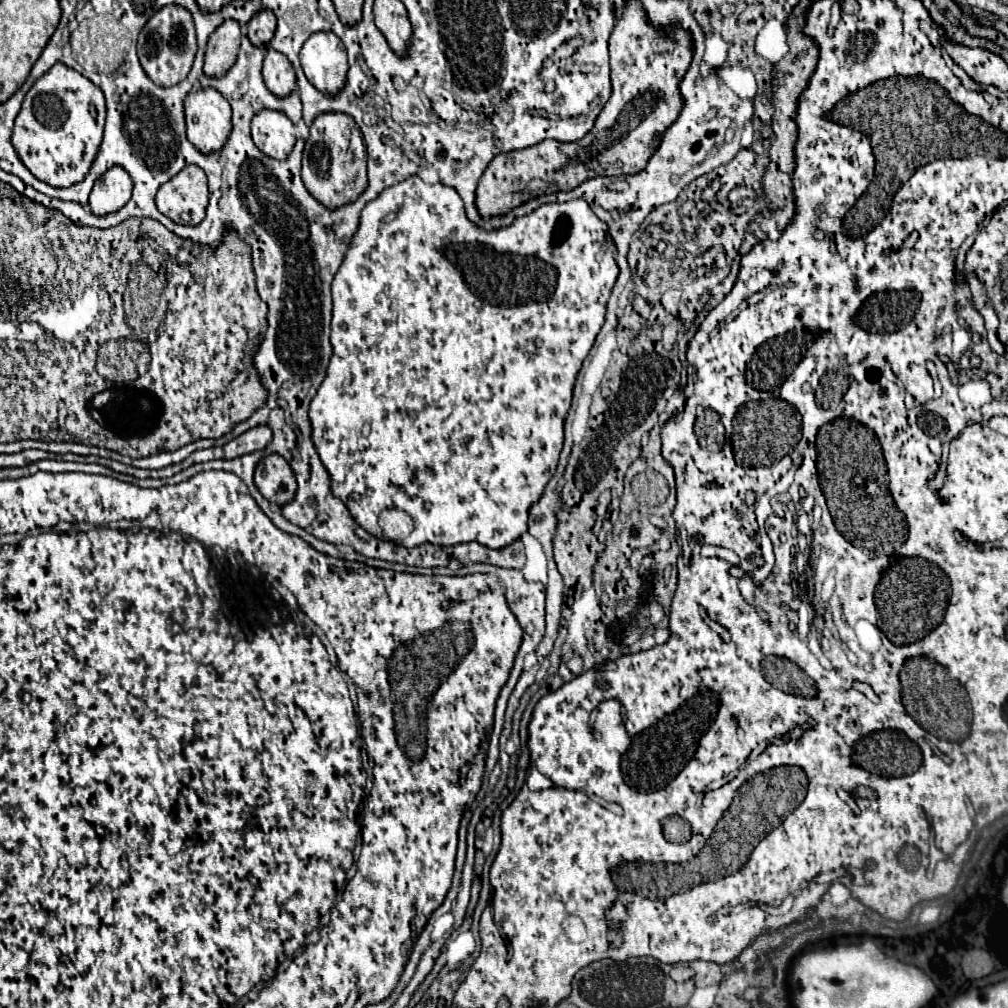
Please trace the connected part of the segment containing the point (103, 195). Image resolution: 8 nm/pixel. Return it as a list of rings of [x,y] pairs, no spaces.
[[[121,166],[109,168],[93,186],[89,196],[89,208],[97,216],[105,216],[109,212],[115,212],[127,204],[131,198],[133,180]]]

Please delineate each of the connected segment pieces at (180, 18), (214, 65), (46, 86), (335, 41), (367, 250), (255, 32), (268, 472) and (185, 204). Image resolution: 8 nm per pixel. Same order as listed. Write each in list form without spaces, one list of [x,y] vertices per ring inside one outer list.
[[[177,4],[163,6],[147,20],[147,24],[139,32],[137,54],[139,54],[141,66],[147,72],[147,76],[159,86],[173,86],[185,80],[185,76],[191,70],[195,52],[197,52],[195,24],[193,24],[191,12],[183,6],[177,6]]]
[[[225,20],[219,24],[213,34],[209,36],[207,50],[205,50],[205,74],[221,76],[235,64],[235,56],[239,52],[241,30],[237,20]]]
[[[57,62],[25,94],[21,112],[15,118],[13,146],[15,146],[15,152],[19,154],[21,162],[31,170],[31,174],[35,178],[39,178],[51,186],[65,188],[65,186],[77,184],[89,172],[91,160],[95,160],[101,138],[103,138],[103,126],[105,126],[103,92],[91,80],[87,80],[73,68],[67,68],[65,64]]]
[[[333,32],[311,34],[301,48],[301,66],[303,66],[307,80],[315,88],[319,88],[327,94],[337,94],[339,88],[343,88],[343,76],[347,76],[347,52],[345,52],[345,46],[339,40],[339,36]]]
[[[417,174],[387,186],[375,200],[367,202],[343,264],[333,278],[333,356],[325,380],[309,406],[311,440],[331,476],[331,492],[349,508],[353,520],[369,534],[381,536],[377,526],[379,512],[383,508],[405,510],[415,520],[411,536],[400,542],[406,548],[425,542],[455,546],[475,540],[487,548],[499,550],[519,540],[527,532],[529,508],[539,502],[547,482],[555,474],[563,448],[563,422],[571,406],[573,384],[605,322],[607,300],[617,276],[619,266],[615,262],[615,244],[609,236],[609,228],[581,198],[561,204],[543,204],[525,216],[517,216],[513,224],[499,230],[483,230],[473,224],[465,216],[463,200],[455,188],[441,182],[427,184]]]
[[[263,8],[257,14],[253,14],[253,18],[249,20],[247,28],[249,28],[249,40],[253,44],[267,44],[271,40],[271,36],[275,34],[275,26],[277,26],[277,18],[271,10]]]
[[[271,454],[259,462],[255,470],[255,484],[263,498],[279,508],[291,502],[297,492],[295,472],[279,454]]]
[[[189,164],[181,172],[177,172],[169,182],[165,182],[155,196],[159,212],[163,212],[167,218],[185,224],[179,214],[189,212],[191,222],[187,224],[199,224],[205,216],[207,208],[207,176],[205,172]]]

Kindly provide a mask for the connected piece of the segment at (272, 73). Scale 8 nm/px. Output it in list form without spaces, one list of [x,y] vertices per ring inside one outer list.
[[[269,48],[263,60],[263,80],[275,96],[287,96],[295,88],[295,70],[287,56]]]

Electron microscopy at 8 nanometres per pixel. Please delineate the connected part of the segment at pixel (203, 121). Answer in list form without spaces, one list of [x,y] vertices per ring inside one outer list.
[[[207,86],[185,96],[185,124],[189,142],[201,152],[217,152],[231,132],[231,106],[215,88]]]

